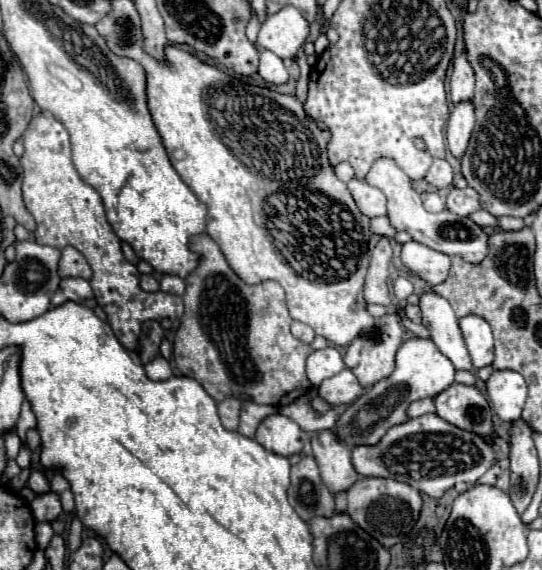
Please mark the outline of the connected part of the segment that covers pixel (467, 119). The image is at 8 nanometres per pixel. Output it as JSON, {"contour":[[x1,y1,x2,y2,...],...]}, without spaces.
{"contour":[[471,101,455,103,451,109,449,123,447,123,447,143,449,143,449,151,455,157,461,157,463,151,467,149,473,125,475,125,473,103]]}

